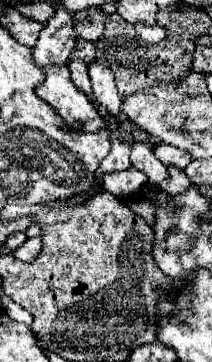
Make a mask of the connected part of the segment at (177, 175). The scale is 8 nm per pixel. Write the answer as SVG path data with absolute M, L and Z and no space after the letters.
M169 167L169 175L171 175L171 179L163 181L163 185L161 185L161 189L165 189L169 195L179 195L189 187L189 179L181 169Z

